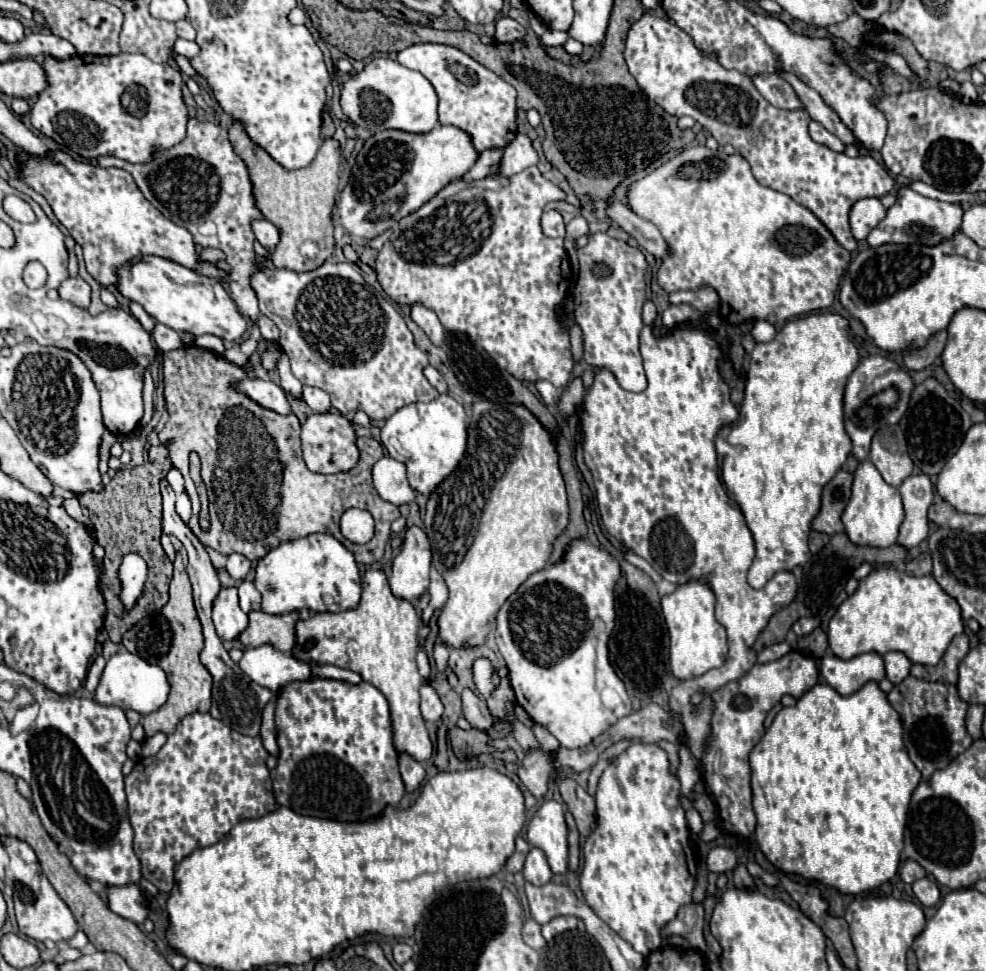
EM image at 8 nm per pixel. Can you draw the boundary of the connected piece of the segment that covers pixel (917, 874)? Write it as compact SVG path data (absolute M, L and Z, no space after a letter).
M906 861L906 863L902 865L902 869L900 869L900 877L902 877L904 883L912 885L914 881L926 877L926 871L924 871L922 865L918 865L918 863L914 863L914 861Z

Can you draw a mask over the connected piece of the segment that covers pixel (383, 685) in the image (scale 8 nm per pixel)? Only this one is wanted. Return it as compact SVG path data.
M368 569L362 577L362 599L356 609L342 613L316 613L306 621L300 619L296 623L296 649L292 655L302 661L332 663L360 673L366 683L374 685L388 699L398 753L406 751L414 755L414 759L426 761L432 757L432 741L420 713L418 689L422 677L416 665L418 625L420 619L414 605L390 591L386 573L382 569Z

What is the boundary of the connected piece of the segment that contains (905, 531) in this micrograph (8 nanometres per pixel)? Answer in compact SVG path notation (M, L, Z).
M924 473L910 475L898 489L904 505L904 521L900 525L896 543L910 551L928 537L926 511L932 503L932 483Z

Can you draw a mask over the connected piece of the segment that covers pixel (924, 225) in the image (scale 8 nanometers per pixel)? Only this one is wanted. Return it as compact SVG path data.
M902 187L896 193L896 203L888 209L886 219L878 227L872 229L866 241L870 247L880 247L886 243L934 247L934 245L940 245L942 241L954 239L954 235L962 227L962 215L964 215L964 209L958 203L944 203L944 201L928 199L910 191L908 187Z

